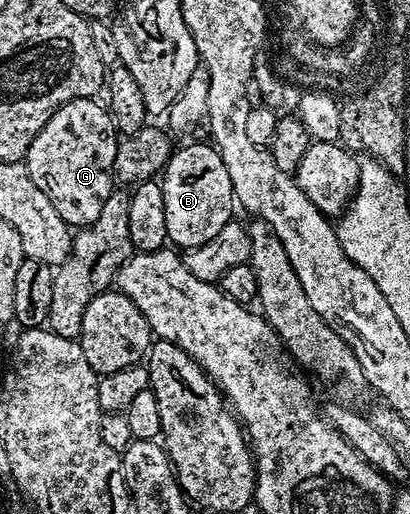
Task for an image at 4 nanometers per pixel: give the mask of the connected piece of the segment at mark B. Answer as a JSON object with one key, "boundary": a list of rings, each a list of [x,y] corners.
{"boundary":[[[207,142],[180,145],[173,150],[159,180],[164,198],[168,238],[177,248],[191,249],[206,245],[233,218],[234,196],[230,175],[215,147]]]}

